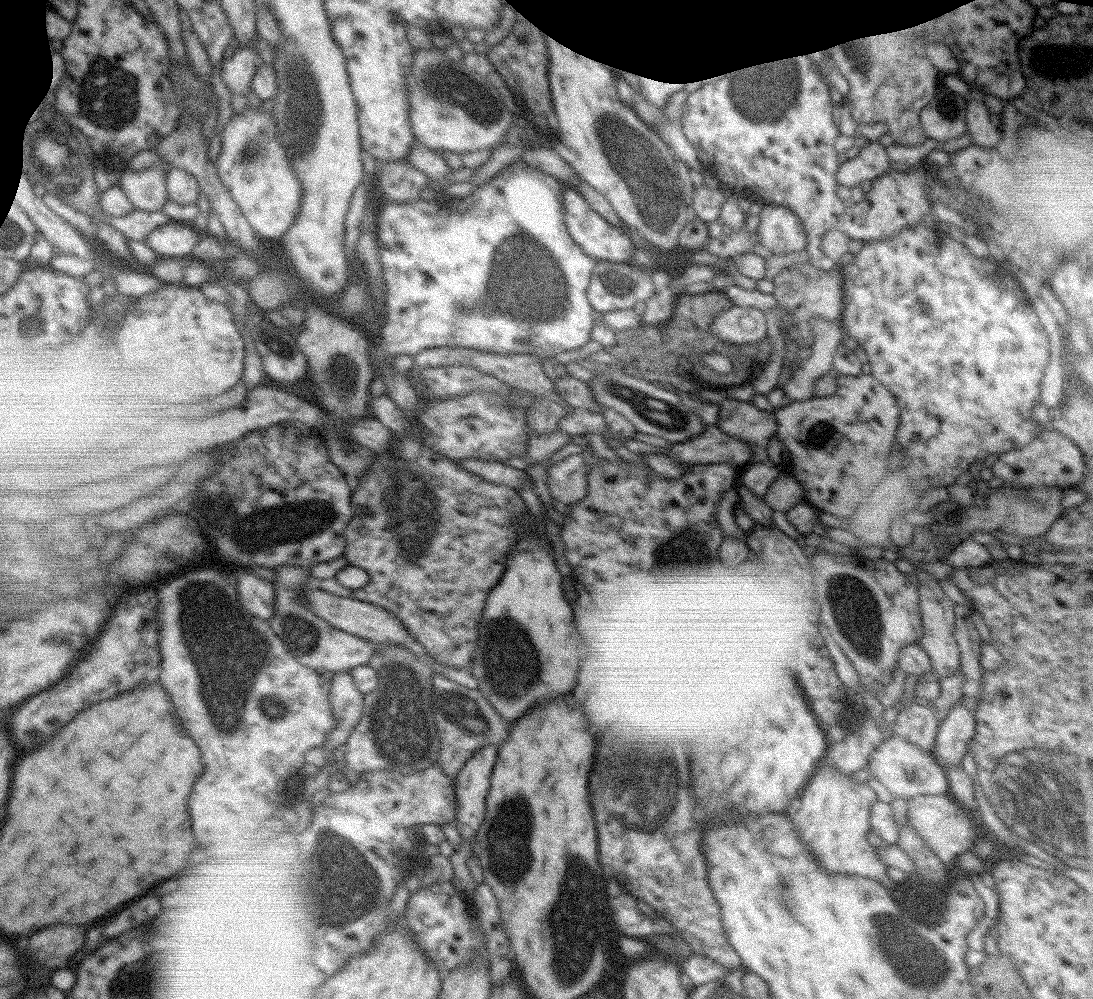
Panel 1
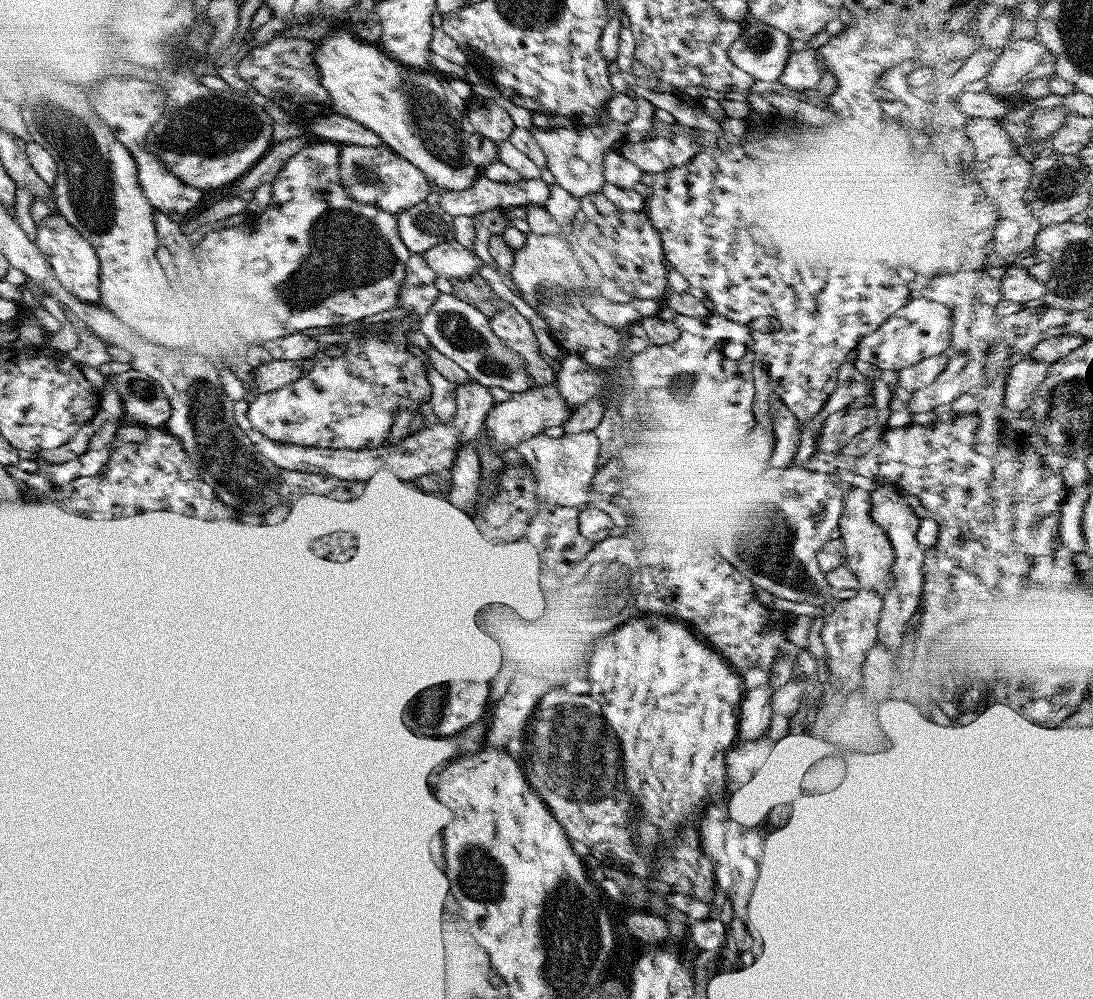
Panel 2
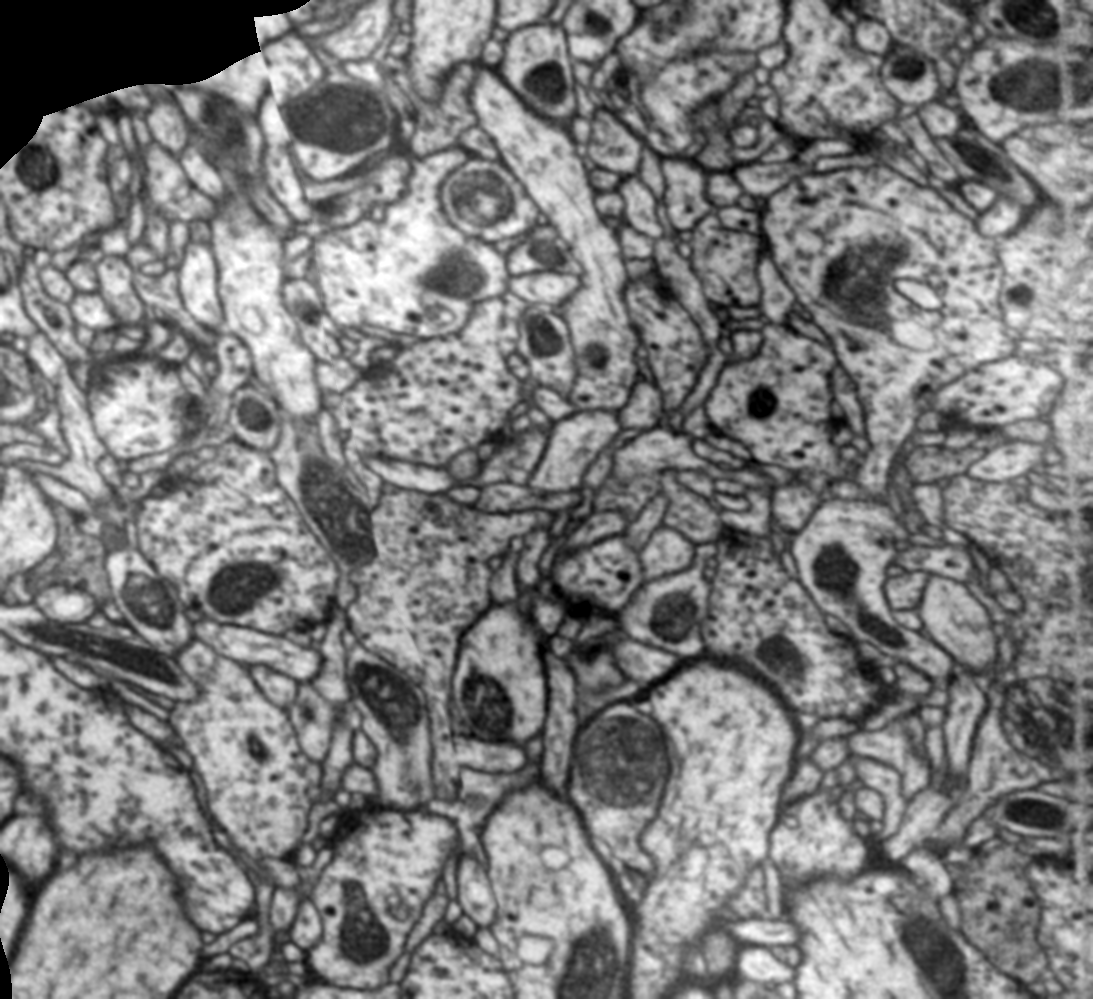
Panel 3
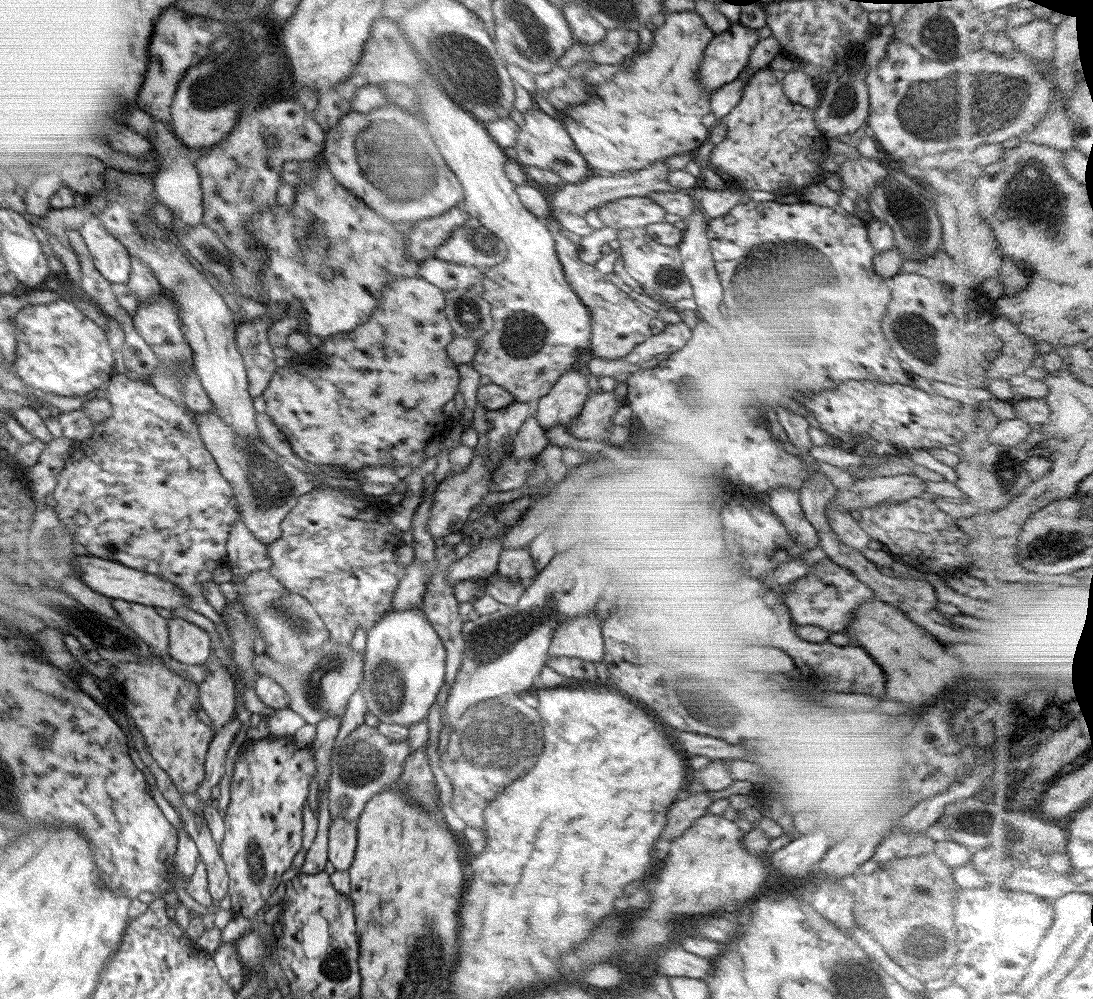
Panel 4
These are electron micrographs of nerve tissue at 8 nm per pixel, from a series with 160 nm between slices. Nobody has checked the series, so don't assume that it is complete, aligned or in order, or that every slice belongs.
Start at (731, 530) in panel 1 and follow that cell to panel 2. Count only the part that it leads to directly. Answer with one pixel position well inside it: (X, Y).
(564, 468)

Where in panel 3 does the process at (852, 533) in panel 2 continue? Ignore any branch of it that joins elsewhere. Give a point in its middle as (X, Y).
(949, 611)

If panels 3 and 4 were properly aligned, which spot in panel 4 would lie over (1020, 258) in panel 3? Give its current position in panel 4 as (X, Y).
(917, 292)

